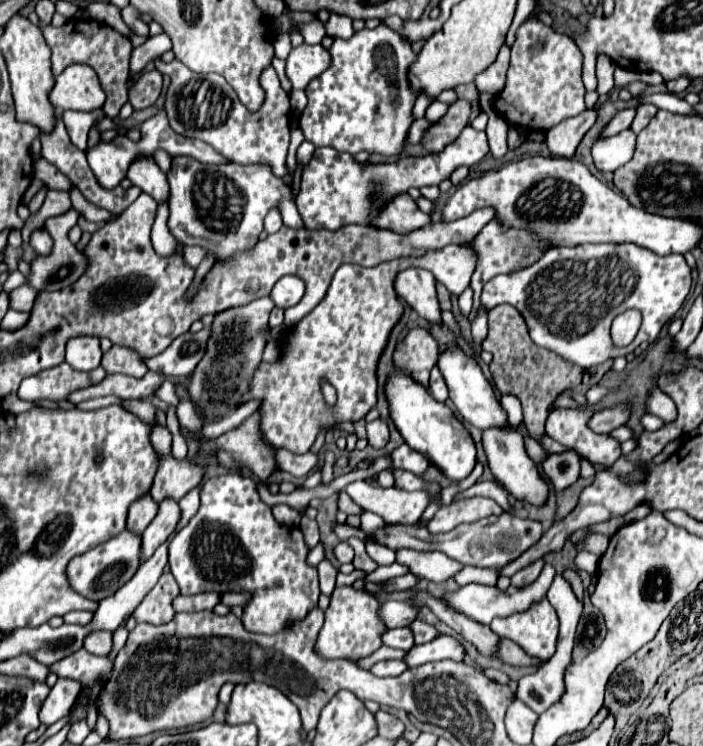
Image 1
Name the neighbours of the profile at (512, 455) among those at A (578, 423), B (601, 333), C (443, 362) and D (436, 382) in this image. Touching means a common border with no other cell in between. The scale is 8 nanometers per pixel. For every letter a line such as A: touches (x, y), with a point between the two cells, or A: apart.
A: apart
B: apart
C: touches (494, 426)
D: apart

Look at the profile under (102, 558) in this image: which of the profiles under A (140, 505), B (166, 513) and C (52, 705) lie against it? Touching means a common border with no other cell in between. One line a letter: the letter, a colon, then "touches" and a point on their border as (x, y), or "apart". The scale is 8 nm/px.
A: touches (133, 530)
B: touches (141, 547)
C: apart

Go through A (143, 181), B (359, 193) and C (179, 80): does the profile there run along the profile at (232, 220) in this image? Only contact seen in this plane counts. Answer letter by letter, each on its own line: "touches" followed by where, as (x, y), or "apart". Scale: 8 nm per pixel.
A: touches (167, 186)
B: touches (299, 213)
C: touches (259, 164)

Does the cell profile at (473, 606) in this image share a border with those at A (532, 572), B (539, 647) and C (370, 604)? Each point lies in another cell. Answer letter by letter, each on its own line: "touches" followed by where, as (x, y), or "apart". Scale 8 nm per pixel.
A: touches (530, 582)
B: touches (517, 612)
C: apart

